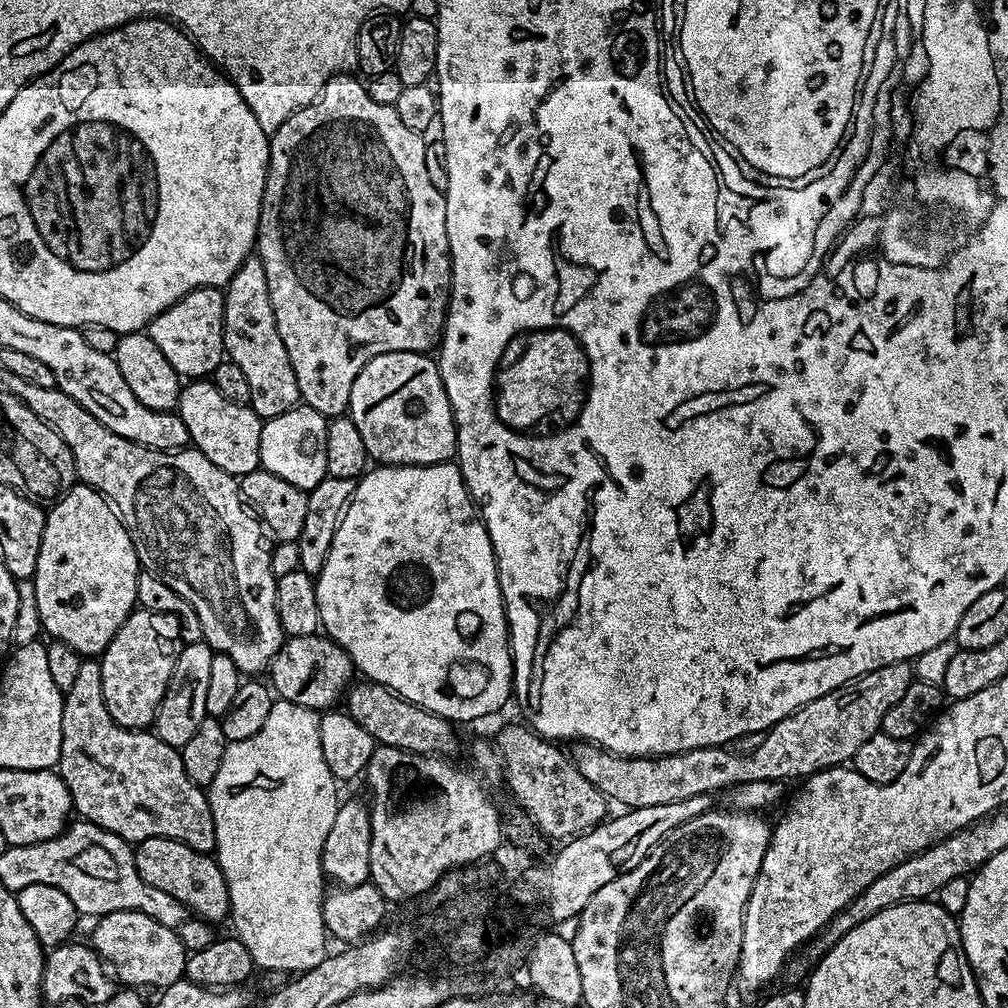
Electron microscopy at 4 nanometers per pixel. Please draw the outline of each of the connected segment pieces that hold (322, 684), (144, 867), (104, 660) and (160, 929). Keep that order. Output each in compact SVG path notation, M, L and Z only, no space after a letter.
M327 635L293 636L285 639L280 653L270 662L270 687L279 699L298 706L328 710L341 703L346 689L353 683L352 659L344 648L339 648Z
M146 838L135 845L138 874L150 886L166 890L170 898L178 898L189 913L209 922L227 921L230 916L230 894L226 878L211 855L194 850L170 838Z
M137 607L114 634L99 657L102 698L110 718L123 728L148 730L168 689L174 666L180 657L180 631L174 614L158 614Z
M130 910L111 912L93 924L96 925L92 928L90 943L121 985L135 986L140 990L163 990L185 979L190 954L182 946L177 929L162 926L162 922L150 918L150 914Z

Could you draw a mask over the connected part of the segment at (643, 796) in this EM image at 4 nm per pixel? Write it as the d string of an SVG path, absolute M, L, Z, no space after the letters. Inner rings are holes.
M899 660L890 666L882 666L878 670L874 670L865 676L859 676L856 680L851 680L848 684L842 685L838 690L830 690L830 694L822 694L822 698L814 698L814 702L806 702L806 706L802 706L794 714L790 714L786 718L782 718L773 726L763 733L760 737L760 745L758 750L750 750L750 754L738 754L732 751L731 747L721 746L718 748L699 748L698 750L686 750L678 754L670 754L669 756L619 756L613 752L609 752L607 748L597 748L596 745L587 742L576 742L571 745L570 755L574 766L578 766L578 770L582 772L582 778L586 778L586 782L594 785L600 793L609 801L624 804L625 809L641 808L642 806L666 806L666 802L682 802L686 798L698 798L699 796L712 796L716 794L719 788L729 789L731 786L738 784L749 784L750 782L762 782L763 780L771 780L773 782L785 782L784 780L796 780L795 782L803 781L805 778L812 776L815 772L821 772L827 768L839 768L847 765L853 759L858 750L858 746L862 746L862 742L866 742L866 738L870 738L874 733L881 731L882 718L886 718L887 712L890 711L890 706L894 706L894 702L902 699L902 694L906 694L906 690L910 690L910 686L914 682L914 668L909 661Z

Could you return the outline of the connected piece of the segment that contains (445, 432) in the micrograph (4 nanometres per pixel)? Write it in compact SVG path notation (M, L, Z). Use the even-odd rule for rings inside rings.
M391 352L390 354L378 354L370 362L366 362L366 366L362 366L362 370L358 374L358 378L354 378L354 386L350 390L350 398L348 399L347 415L352 417L354 426L358 426L358 431L362 433L362 442L366 442L366 450L369 457L373 461L379 462L381 465L389 464L443 464L451 461L456 454L456 419L452 413L450 406L450 398L444 389L444 383L440 377L439 363L431 355L423 352Z

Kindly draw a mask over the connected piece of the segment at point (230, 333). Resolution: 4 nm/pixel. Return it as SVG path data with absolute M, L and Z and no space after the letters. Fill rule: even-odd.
M253 254L230 278L224 294L224 350L233 360L250 386L250 407L265 421L285 414L298 404L300 391L290 366L290 354L282 346L282 334L274 322L274 306L270 306L270 286L266 286L266 270L259 255Z

